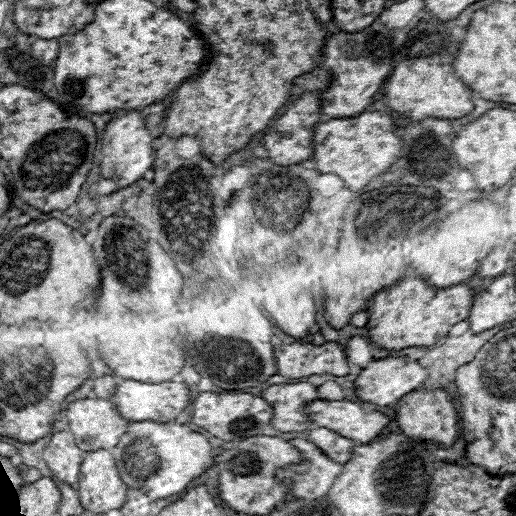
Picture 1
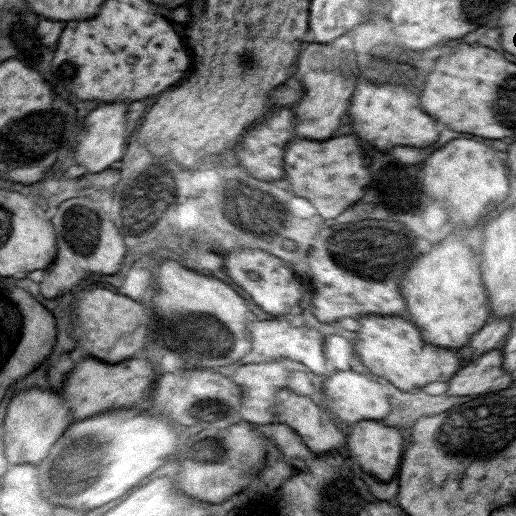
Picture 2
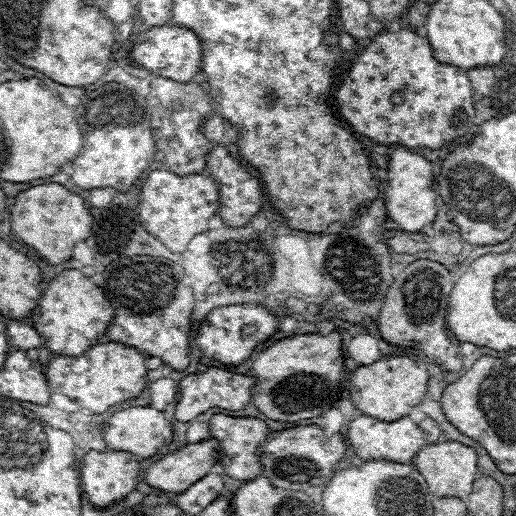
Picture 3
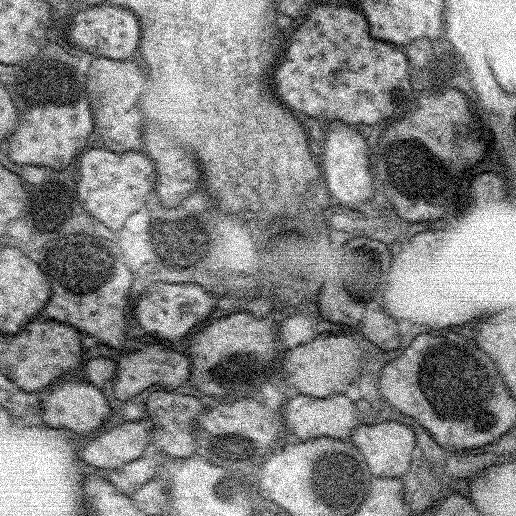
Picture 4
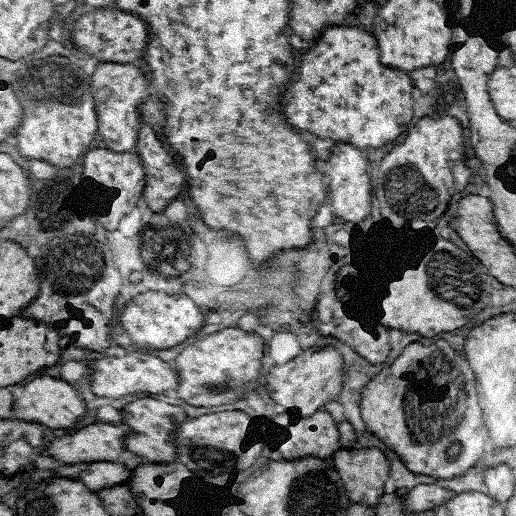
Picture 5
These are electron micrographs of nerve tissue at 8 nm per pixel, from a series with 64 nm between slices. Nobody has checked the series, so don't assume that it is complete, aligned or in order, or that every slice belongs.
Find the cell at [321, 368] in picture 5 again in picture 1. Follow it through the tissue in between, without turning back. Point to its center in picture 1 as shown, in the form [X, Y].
[143, 352]

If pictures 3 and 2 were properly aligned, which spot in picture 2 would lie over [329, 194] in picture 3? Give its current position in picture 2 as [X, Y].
[180, 140]

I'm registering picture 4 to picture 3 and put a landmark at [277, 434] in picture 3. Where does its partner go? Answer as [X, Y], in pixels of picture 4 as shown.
[217, 412]

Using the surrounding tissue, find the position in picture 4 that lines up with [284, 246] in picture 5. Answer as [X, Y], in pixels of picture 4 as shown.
[287, 229]

